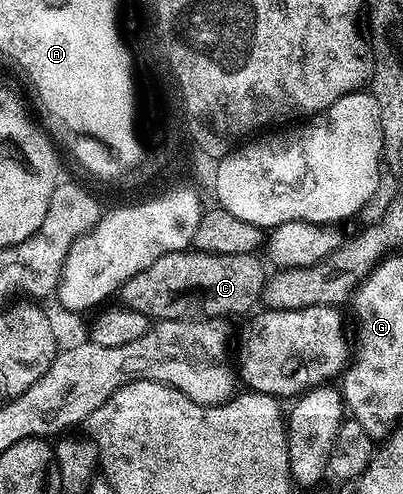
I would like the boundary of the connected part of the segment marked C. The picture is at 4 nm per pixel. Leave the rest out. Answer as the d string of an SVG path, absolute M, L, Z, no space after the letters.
M195 249L166 253L158 257L152 267L142 269L142 273L134 273L134 277L130 277L130 281L120 288L118 295L124 298L121 299L123 306L147 315L152 321L173 318L172 287L176 291L183 287L188 291L196 291L196 299L205 316L240 315L243 311L251 312L251 307L257 306L260 288L266 278L265 264L260 264L256 258L255 254L219 255Z

